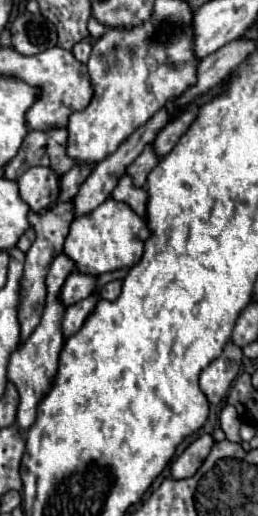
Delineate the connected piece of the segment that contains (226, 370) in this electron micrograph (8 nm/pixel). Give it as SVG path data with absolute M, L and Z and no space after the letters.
M232 342L226 344L220 358L216 358L208 368L200 374L200 388L210 404L220 404L226 398L234 378L240 372L242 364L242 350L236 348Z

